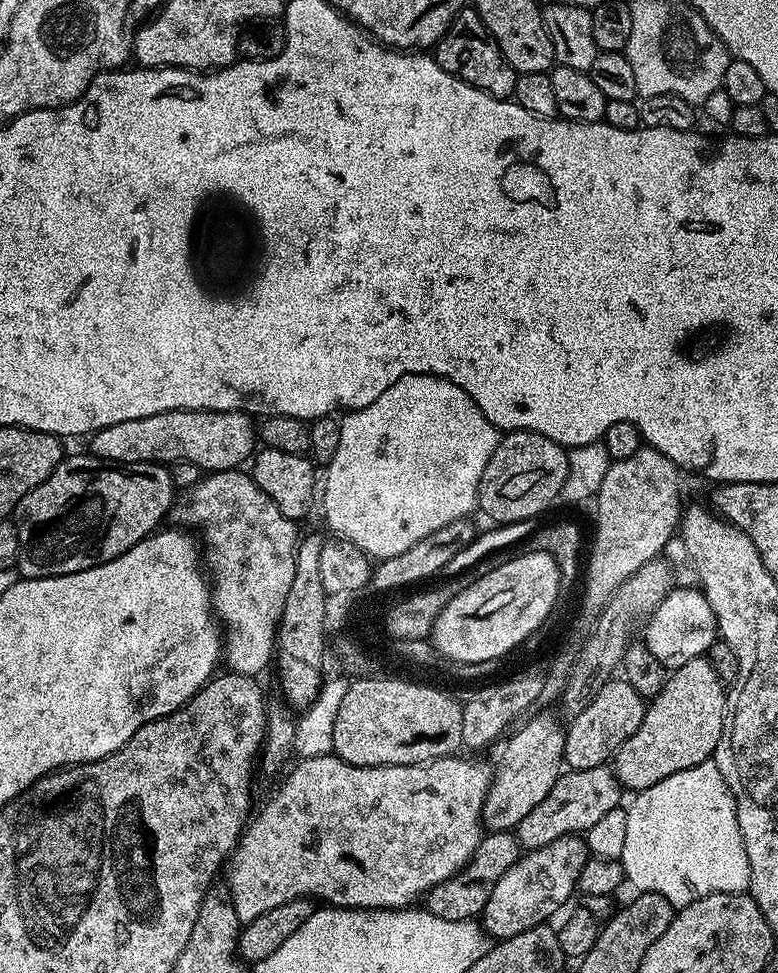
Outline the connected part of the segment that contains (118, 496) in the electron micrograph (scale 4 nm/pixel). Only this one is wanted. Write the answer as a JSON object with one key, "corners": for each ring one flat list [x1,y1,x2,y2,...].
{"corners":[[91,454,85,456,65,455,52,473,42,481,38,486,34,486,34,490,30,490,20,499,20,503,16,506,14,519,16,529,18,530,18,562,16,568,19,575,25,580,41,580,42,578,50,578,51,576,65,576,66,574,74,574,81,572,87,568,93,568,99,564,110,562,114,558,118,558,126,550,130,550,130,546,134,546,138,541,145,540,146,537,152,535,165,523,164,515,172,508,172,499,175,498,178,488,173,483,171,471,162,464,114,464,107,460,100,460]]}

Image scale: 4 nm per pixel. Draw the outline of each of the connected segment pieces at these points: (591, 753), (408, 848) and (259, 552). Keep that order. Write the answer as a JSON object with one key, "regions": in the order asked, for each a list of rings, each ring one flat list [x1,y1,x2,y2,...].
{"regions":[[[613,678,594,694,594,698,577,716,567,721,564,733,564,762,571,771,581,772,591,768,603,768,613,759,614,753,638,726,642,726,645,697,630,686,630,682,623,678]],[[335,754,303,757,299,761,301,764,285,778,284,785,269,798,268,805,251,817,250,823,227,861,226,884,231,891,232,905,241,925,254,922,254,918,274,910,274,906,282,906,282,902,290,902,294,898,303,896,333,908,411,908,417,902,423,901,434,886,446,882,446,878,458,874,468,865,482,839,480,815,492,781,493,769,489,765,487,768,480,760,463,760,462,757,463,755,453,754,437,760,428,760,424,764,383,764,382,766,354,766,347,764]],[[244,470,209,472,187,489,183,496,185,504,180,508,179,523,191,526,193,529,201,528,204,531,202,560,207,567,208,564,212,567,214,612,219,623,226,629,227,667,244,676,259,677,260,671,267,664,269,667,274,660,280,615,286,606,286,594,290,594,290,585,294,579,294,558,298,543,297,525,290,518,286,518,286,514,282,514,282,510,278,510,274,502,270,502,268,495]]]}

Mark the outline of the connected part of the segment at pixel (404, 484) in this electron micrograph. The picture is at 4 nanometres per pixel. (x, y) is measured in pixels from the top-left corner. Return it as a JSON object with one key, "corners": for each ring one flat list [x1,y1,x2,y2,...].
{"corners":[[403,376,386,394,378,394,370,406,349,411,345,416,348,417,340,420,342,438,338,451,326,465,328,473,322,476,324,520,332,534,350,541,379,562,410,550,414,542,434,534,434,530,442,530,442,526,471,517,471,512,477,511,480,479,486,462,500,445,501,433,466,390,440,376]]}

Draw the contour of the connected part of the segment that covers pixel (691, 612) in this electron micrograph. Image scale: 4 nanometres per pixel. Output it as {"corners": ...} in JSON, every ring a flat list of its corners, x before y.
{"corners":[[696,586,673,587,658,610,654,610,642,632,643,643,648,645,650,654,654,654,654,658,658,658,658,662,662,662,662,666,669,670,686,666,690,658,705,655,717,639,716,615,703,591]]}

